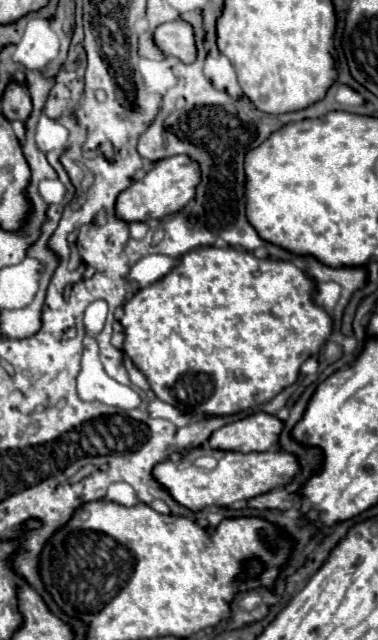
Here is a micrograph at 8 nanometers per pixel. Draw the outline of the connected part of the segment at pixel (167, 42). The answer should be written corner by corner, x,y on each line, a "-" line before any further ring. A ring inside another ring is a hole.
182,20
162,24
154,30
152,38
154,38
154,44
162,50
162,54
174,56
182,60
184,64
194,62
196,46
194,46
194,34
192,34
190,24

